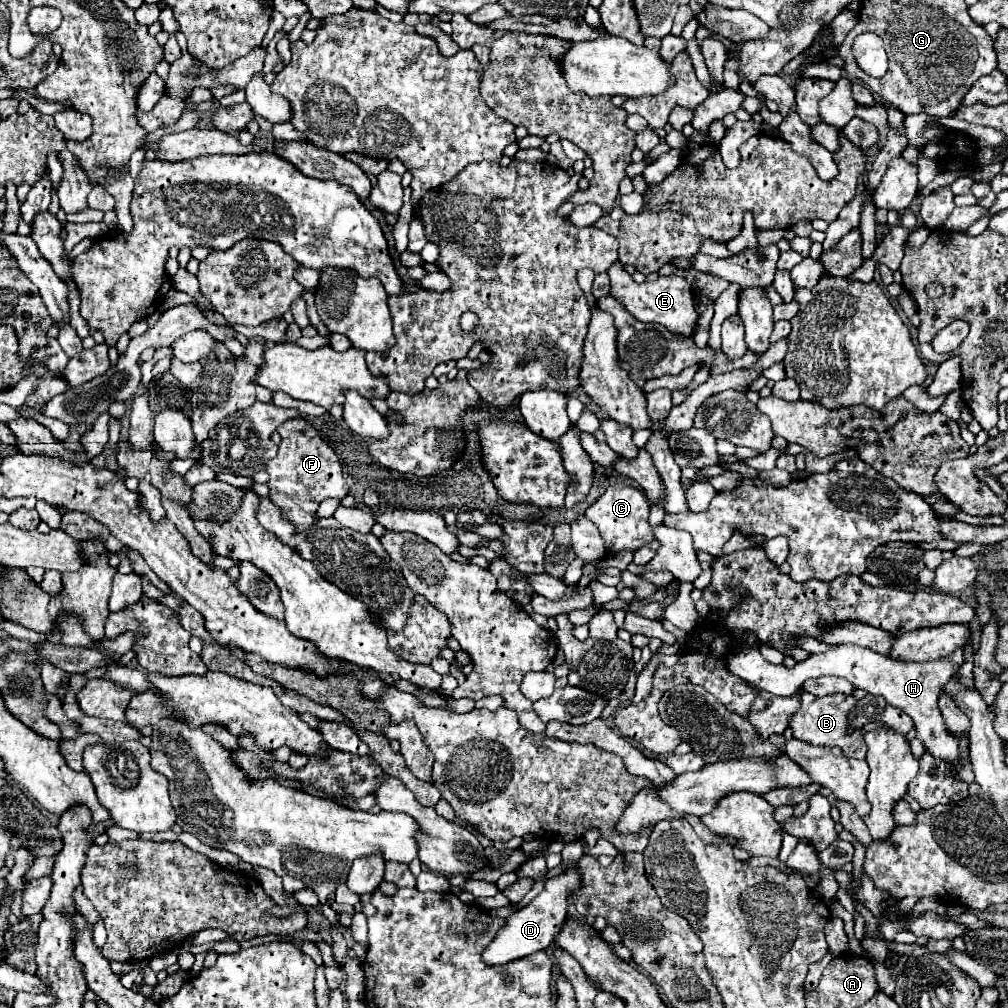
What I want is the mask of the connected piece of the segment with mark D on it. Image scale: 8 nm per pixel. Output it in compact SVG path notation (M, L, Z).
M578 865L566 869L558 877L546 879L546 885L538 897L534 897L524 909L510 915L506 919L506 925L498 931L494 941L484 949L482 959L486 965L504 965L508 961L538 953L542 949L548 949L554 943L554 937L558 937L558 929L562 929L568 909L570 909L570 893L574 889L582 889L582 873L578 873Z

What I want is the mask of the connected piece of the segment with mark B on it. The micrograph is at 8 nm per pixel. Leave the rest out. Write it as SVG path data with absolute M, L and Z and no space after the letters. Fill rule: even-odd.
M802 693L802 709L792 717L790 729L794 731L794 737L800 741L806 741L810 745L828 745L828 747L840 747L848 757L864 759L866 757L866 743L862 727L850 731L848 715L856 709L858 699L852 695L826 695L816 697L810 693Z

